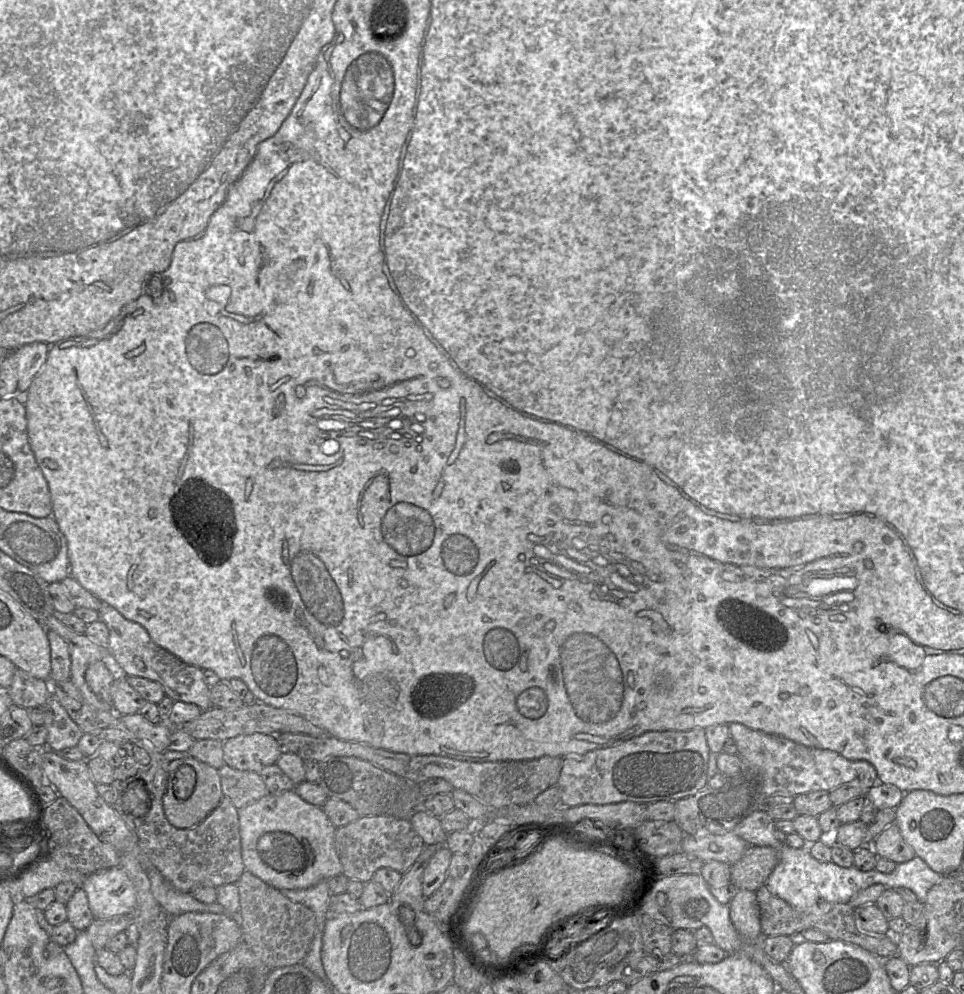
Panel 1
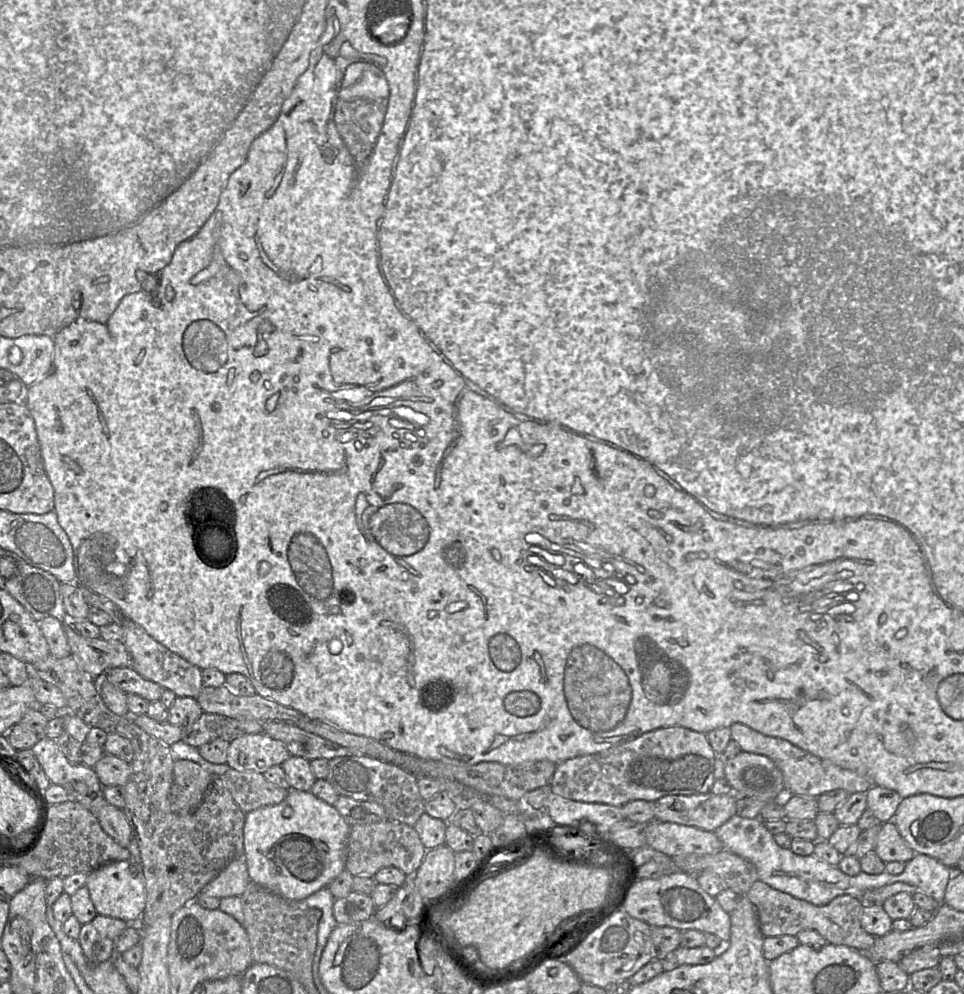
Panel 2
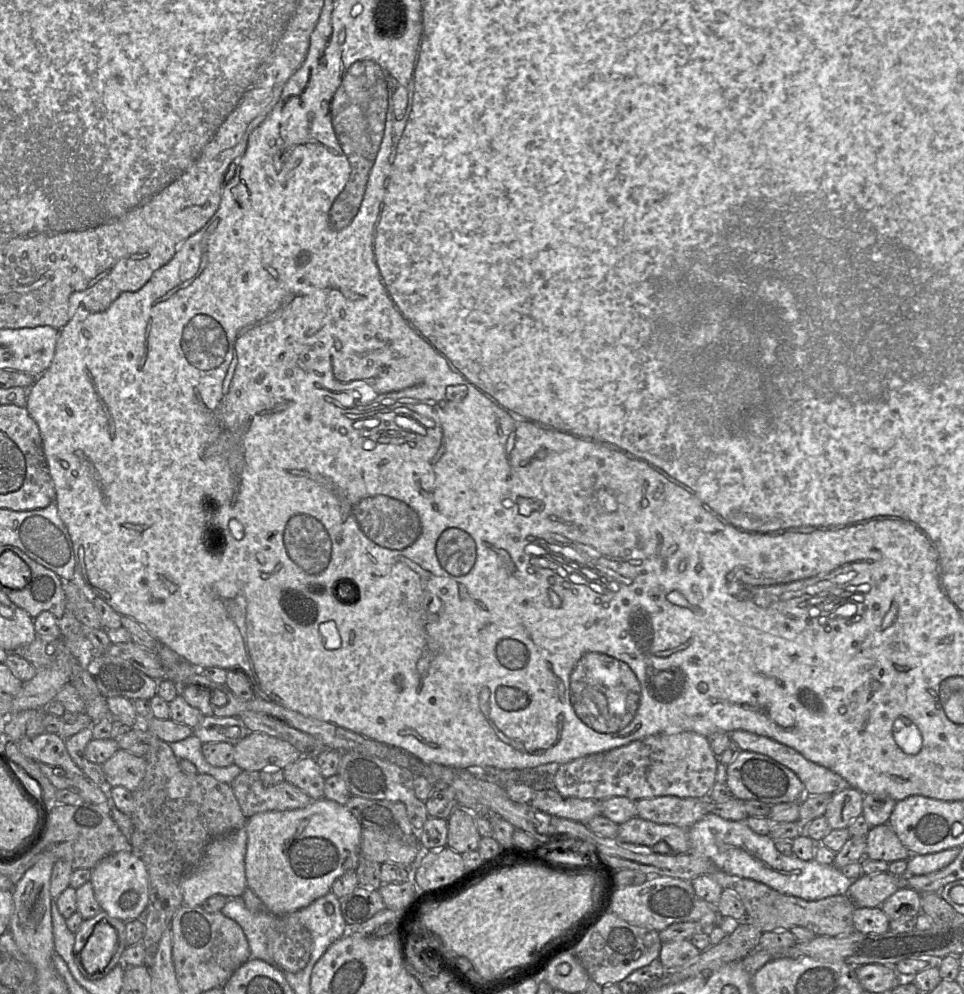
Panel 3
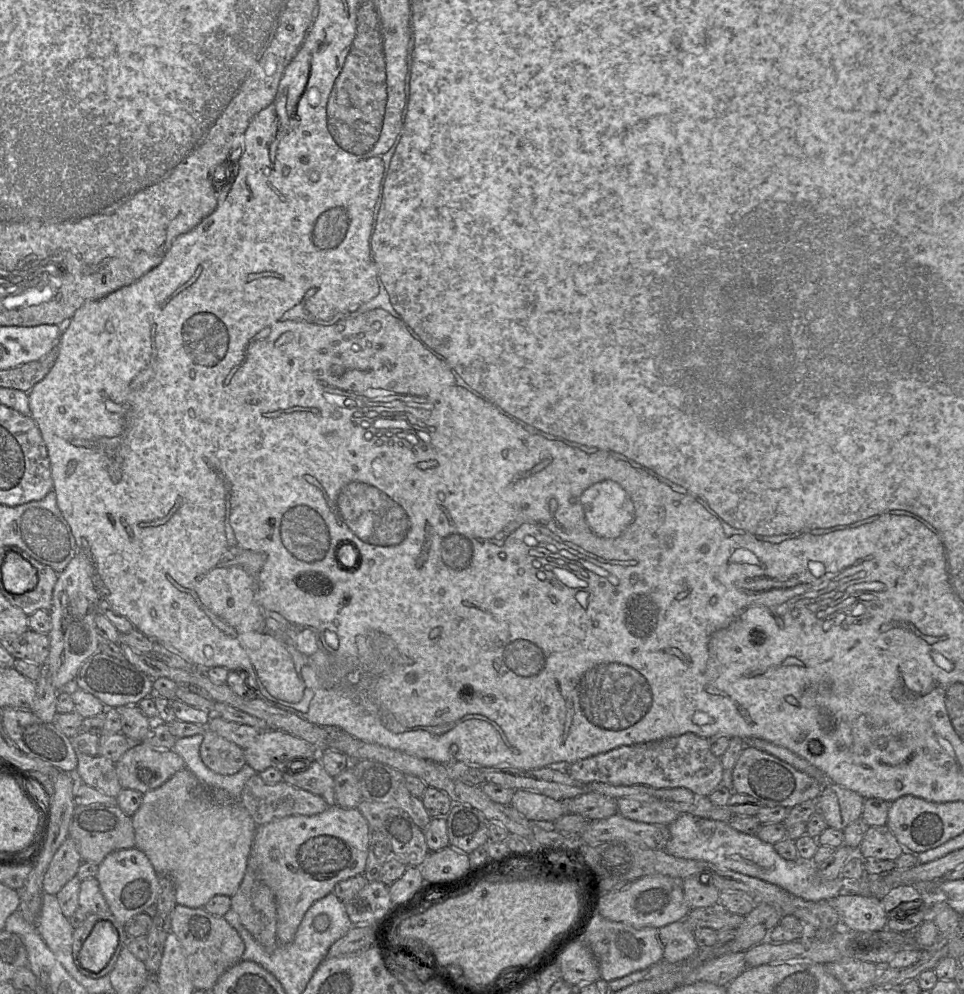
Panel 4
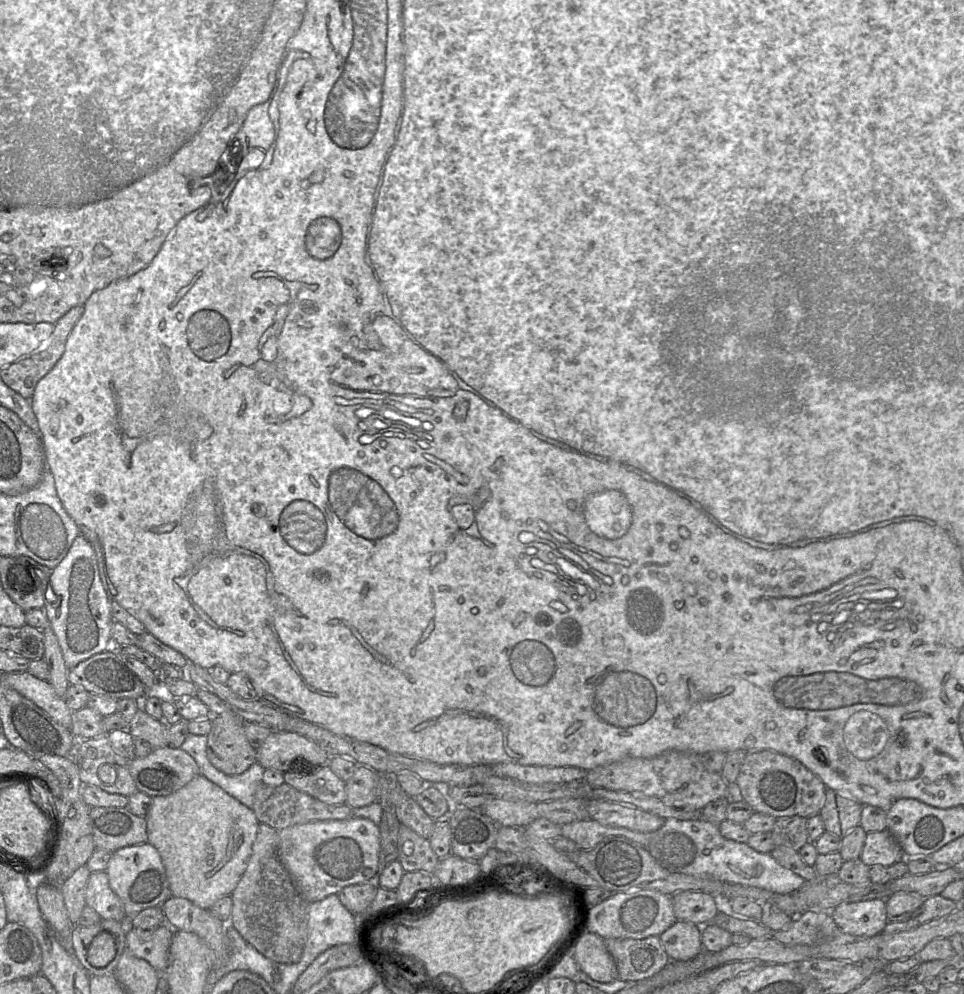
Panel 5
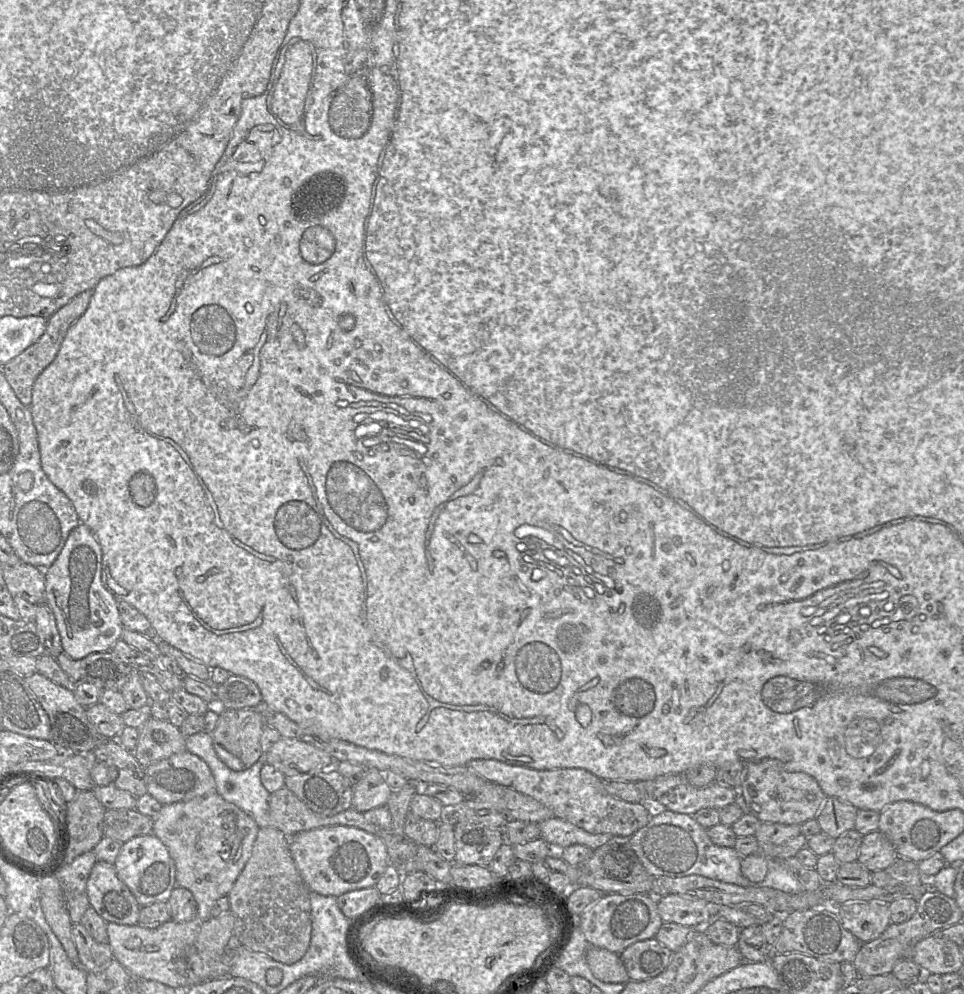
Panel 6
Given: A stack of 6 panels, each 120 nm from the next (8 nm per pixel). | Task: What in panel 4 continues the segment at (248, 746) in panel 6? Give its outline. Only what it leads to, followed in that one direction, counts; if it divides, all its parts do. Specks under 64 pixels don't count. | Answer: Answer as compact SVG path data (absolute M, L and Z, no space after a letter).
M205 729L203 735L200 757L213 772L221 775L233 775L246 764L244 749L237 744L209 729Z

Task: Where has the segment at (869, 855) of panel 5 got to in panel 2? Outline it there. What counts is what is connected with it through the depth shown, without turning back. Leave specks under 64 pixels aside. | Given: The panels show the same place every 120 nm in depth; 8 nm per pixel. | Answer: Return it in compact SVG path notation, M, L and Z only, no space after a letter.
M894 821L881 824L874 852L884 863L893 861L906 863L915 855L899 833Z

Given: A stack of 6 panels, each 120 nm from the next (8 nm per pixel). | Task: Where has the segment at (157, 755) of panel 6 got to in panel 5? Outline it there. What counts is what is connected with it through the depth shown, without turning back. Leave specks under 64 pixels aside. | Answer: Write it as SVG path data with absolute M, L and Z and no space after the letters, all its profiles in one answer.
M140 708L130 722L129 732L135 746L135 757L145 757L152 751L168 746L168 725Z

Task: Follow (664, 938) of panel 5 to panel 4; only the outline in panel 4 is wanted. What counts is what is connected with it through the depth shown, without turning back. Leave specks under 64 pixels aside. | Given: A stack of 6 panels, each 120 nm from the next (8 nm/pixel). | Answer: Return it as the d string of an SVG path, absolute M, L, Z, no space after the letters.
M682 921L660 928L659 938L663 947L664 961L670 964L680 964L699 950L694 931L686 927Z

